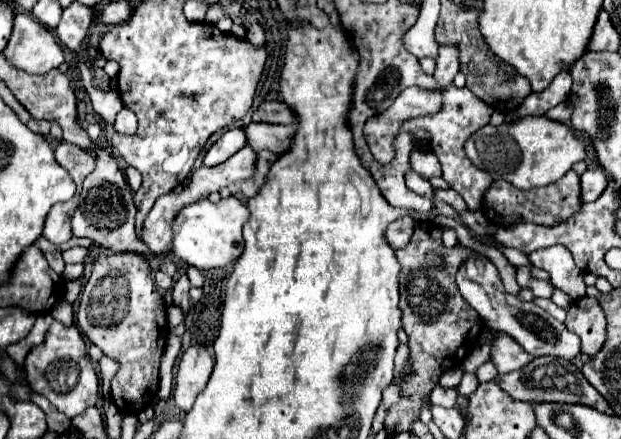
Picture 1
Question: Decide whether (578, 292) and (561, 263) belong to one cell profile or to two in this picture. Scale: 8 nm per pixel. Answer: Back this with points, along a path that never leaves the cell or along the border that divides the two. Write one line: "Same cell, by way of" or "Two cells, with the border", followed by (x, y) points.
Same cell, by way of (561, 281)

